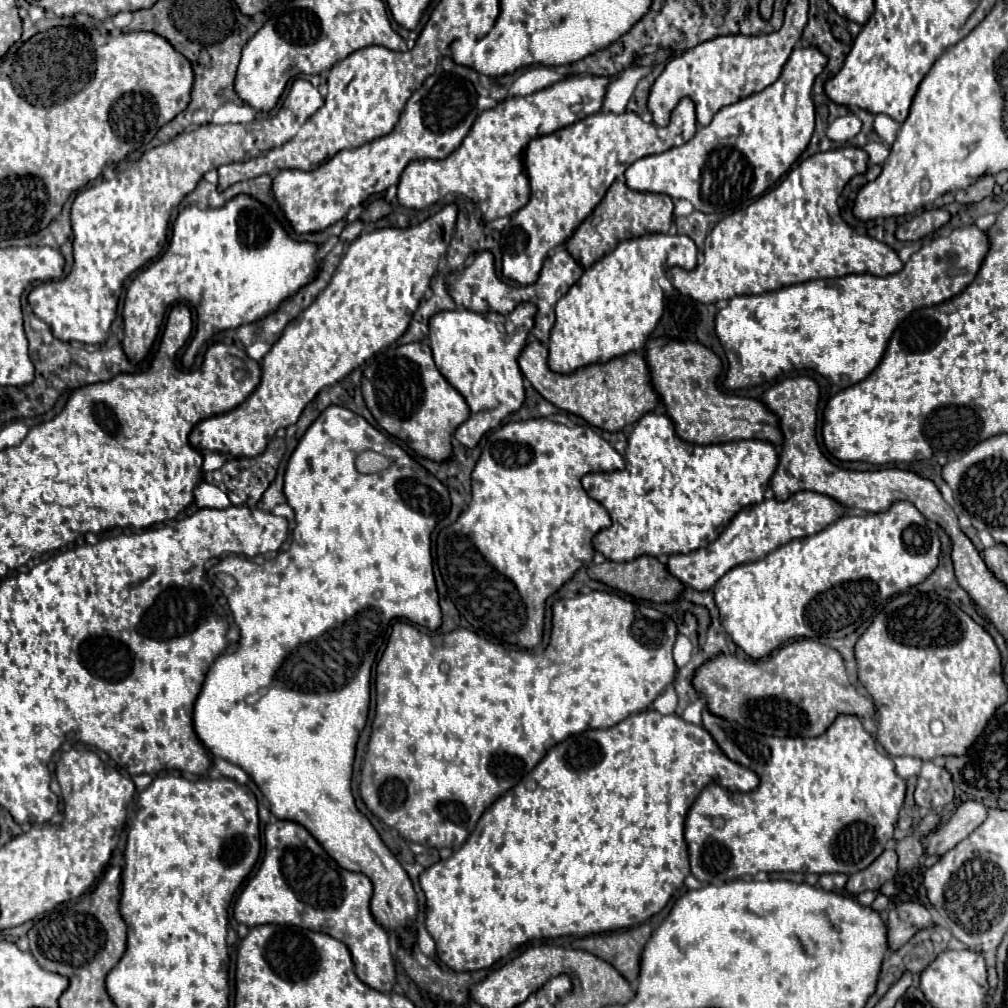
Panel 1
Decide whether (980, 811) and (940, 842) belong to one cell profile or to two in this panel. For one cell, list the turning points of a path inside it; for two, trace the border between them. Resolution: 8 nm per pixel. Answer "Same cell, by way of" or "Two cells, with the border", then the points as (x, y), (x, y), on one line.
Same cell, by way of (960, 822)

